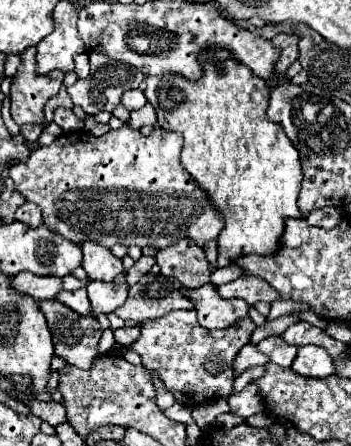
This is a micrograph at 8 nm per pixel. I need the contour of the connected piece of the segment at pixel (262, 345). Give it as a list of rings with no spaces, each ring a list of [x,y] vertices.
[[[266,337],[264,341],[260,341],[256,345],[256,349],[264,355],[270,357],[272,363],[276,365],[282,365],[282,367],[290,367],[296,353],[298,353],[298,347],[292,347],[288,343],[282,341],[282,337]]]

